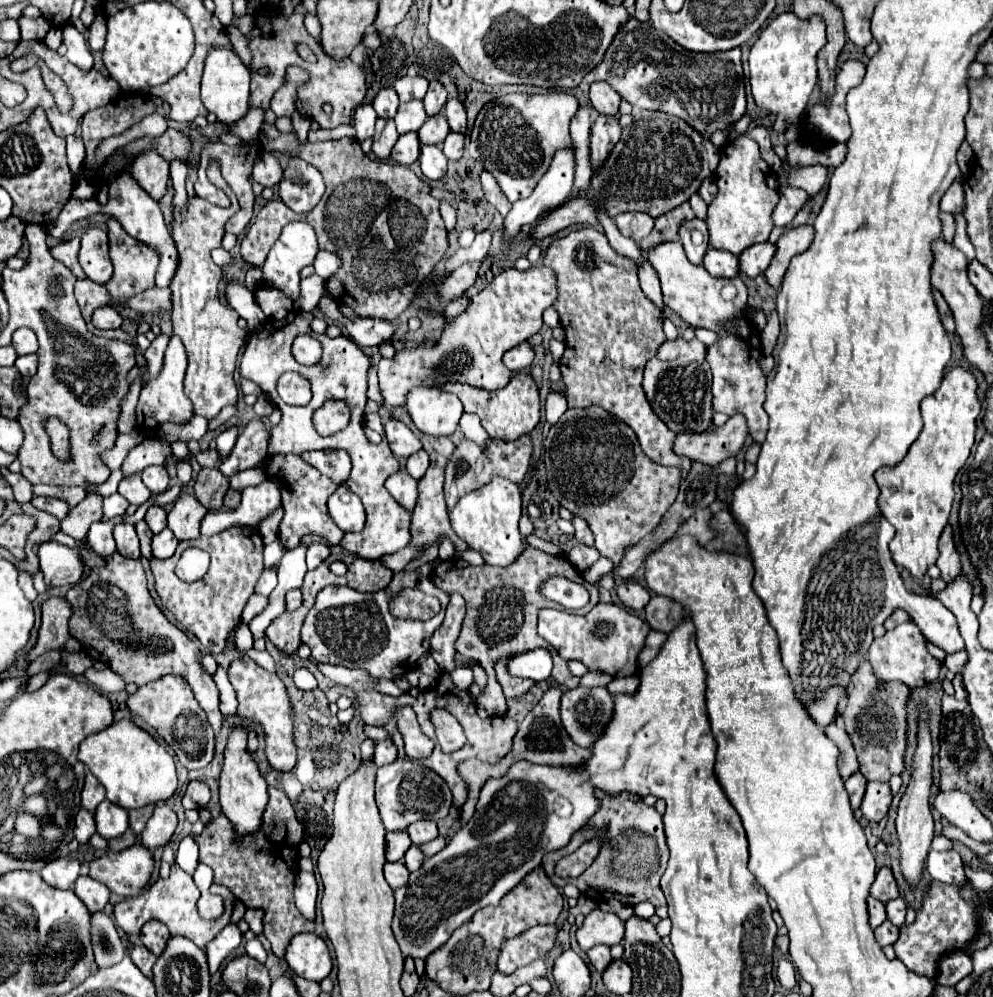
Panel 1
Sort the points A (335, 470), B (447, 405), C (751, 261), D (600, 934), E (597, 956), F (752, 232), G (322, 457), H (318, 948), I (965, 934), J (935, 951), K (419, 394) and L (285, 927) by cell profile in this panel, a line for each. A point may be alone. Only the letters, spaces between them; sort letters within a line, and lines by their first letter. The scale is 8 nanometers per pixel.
A G
B K
C
D
E
F
H
I J
L

